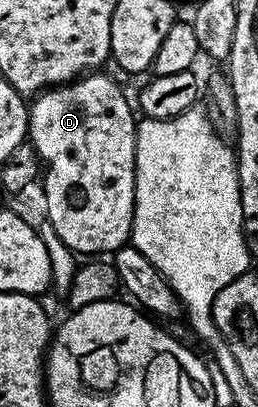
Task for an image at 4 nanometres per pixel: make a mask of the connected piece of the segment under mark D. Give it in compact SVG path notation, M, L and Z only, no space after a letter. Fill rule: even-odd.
M89 73L89 74L86 74L86 75L85 75L85 76L84 76L84 77L82 77L82 78L79 78L79 79L75 79L75 80L73 80L73 82L71 82L71 83L67 83L67 84L64 84L64 85L62 85L62 86L60 86L60 87L54 87L54 88L52 88L52 89L50 89L50 90L48 90L48 91L43 91L43 92L41 92L41 94L40 94L40 95L38 95L38 96L36 96L36 98L34 98L34 99L33 99L33 100L32 100L32 103L31 103L31 106L30 106L30 107L29 107L29 133L28 133L28 136L27 136L27 139L28 139L28 142L30 142L30 143L32 143L32 145L33 145L33 148L34 148L34 149L35 149L35 150L37 150L37 155L38 155L38 157L39 157L39 158L40 158L40 159L41 159L41 162L42 162L42 164L43 164L43 183L44 183L44 179L45 179L45 211L46 211L46 213L47 213L47 214L49 214L49 223L50 223L50 225L51 225L51 226L53 226L53 231L54 231L54 233L55 233L55 234L57 234L57 235L58 235L58 237L59 237L59 238L61 238L61 243L62 243L62 245L63 245L63 246L65 246L65 247L70 247L70 249L71 249L71 250L73 250L73 251L78 251L78 253L79 253L79 254L81 254L81 255L85 255L85 256L83 256L83 257L100 257L100 256L99 256L99 255L101 255L101 254L103 254L103 253L104 253L104 251L106 251L106 253L112 253L112 252L114 252L114 251L118 251L118 249L120 249L120 247L124 247L124 246L126 246L126 244L128 244L128 243L129 243L129 242L130 242L130 239L131 239L131 236L132 236L132 233L133 233L133 182L134 182L134 181L135 181L135 177L136 177L136 176L137 176L137 173L136 173L136 170L135 170L135 168L134 168L134 166L133 166L133 152L134 152L134 151L136 151L136 150L137 150L137 123L136 123L136 122L135 122L135 118L134 118L134 119L133 119L133 111L132 111L132 109L131 109L131 108L129 108L129 103L128 103L128 101L127 101L127 100L125 100L125 95L124 95L124 93L123 93L123 92L121 92L121 87L120 87L120 85L119 85L119 84L117 84L117 83L116 83L116 81L115 81L115 80L113 80L113 79L108 79L108 77L107 77L107 76L105 76L105 75L101 75L101 74L105 74L105 73ZM99 192L100 192L100 194L101 194L101 195L102 195L102 196L104 196L104 199L103 199L103 207L104 207L104 210L102 210L102 211L100 211L100 210L98 210L98 211L85 211L85 195L99 195Z

